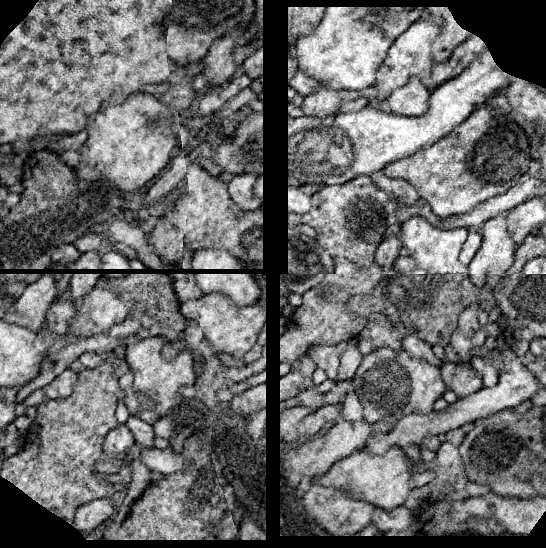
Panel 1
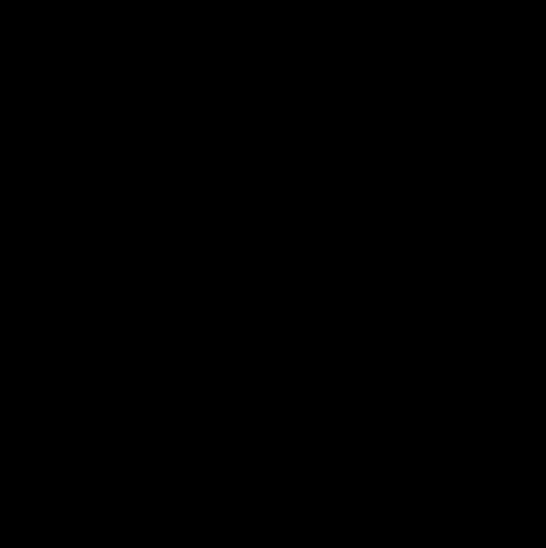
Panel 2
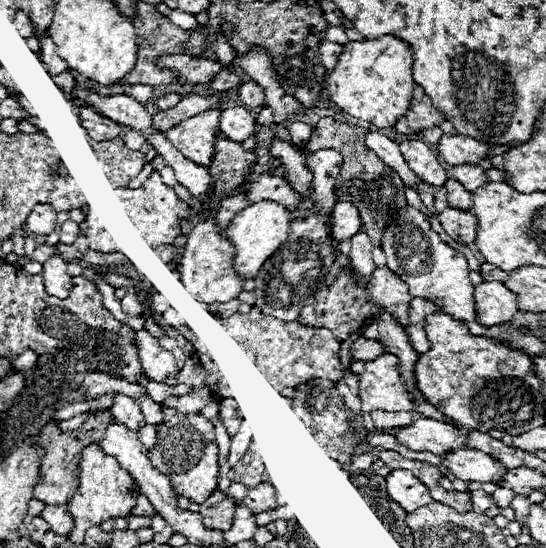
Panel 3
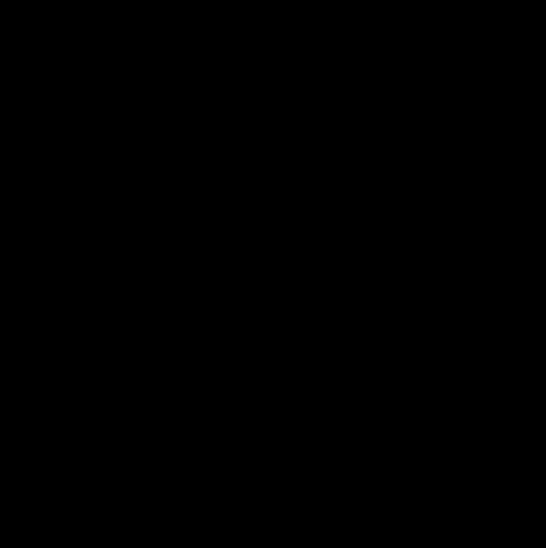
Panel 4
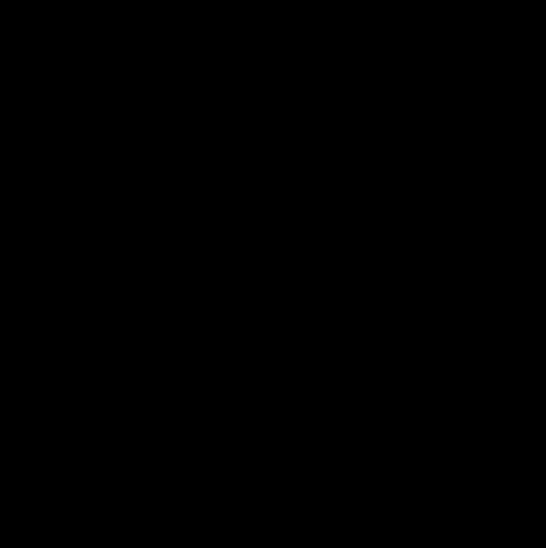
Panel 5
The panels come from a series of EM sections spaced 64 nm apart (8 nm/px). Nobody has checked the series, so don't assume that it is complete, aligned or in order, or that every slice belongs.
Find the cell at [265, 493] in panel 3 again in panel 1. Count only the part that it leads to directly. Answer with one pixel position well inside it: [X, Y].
[460, 342]

